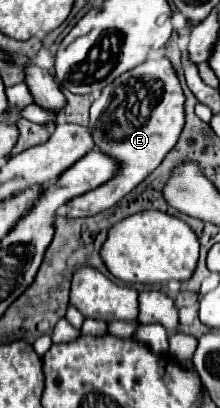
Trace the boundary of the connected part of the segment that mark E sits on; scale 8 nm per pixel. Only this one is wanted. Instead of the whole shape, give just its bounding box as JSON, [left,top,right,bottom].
[67,58,185,218]

